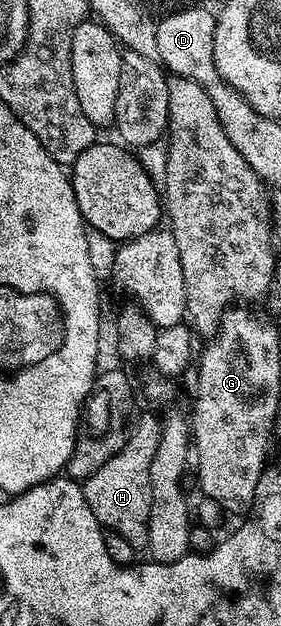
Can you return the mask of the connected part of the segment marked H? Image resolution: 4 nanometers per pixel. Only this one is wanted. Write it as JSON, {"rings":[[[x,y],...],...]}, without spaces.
{"rings":[[[143,412],[136,417],[123,447],[113,456],[106,456],[103,466],[88,473],[83,480],[87,506],[91,506],[91,514],[95,514],[102,529],[127,538],[135,550],[147,545],[147,518],[151,514],[151,458],[155,458],[155,446],[159,446],[162,422],[160,415]]]}

